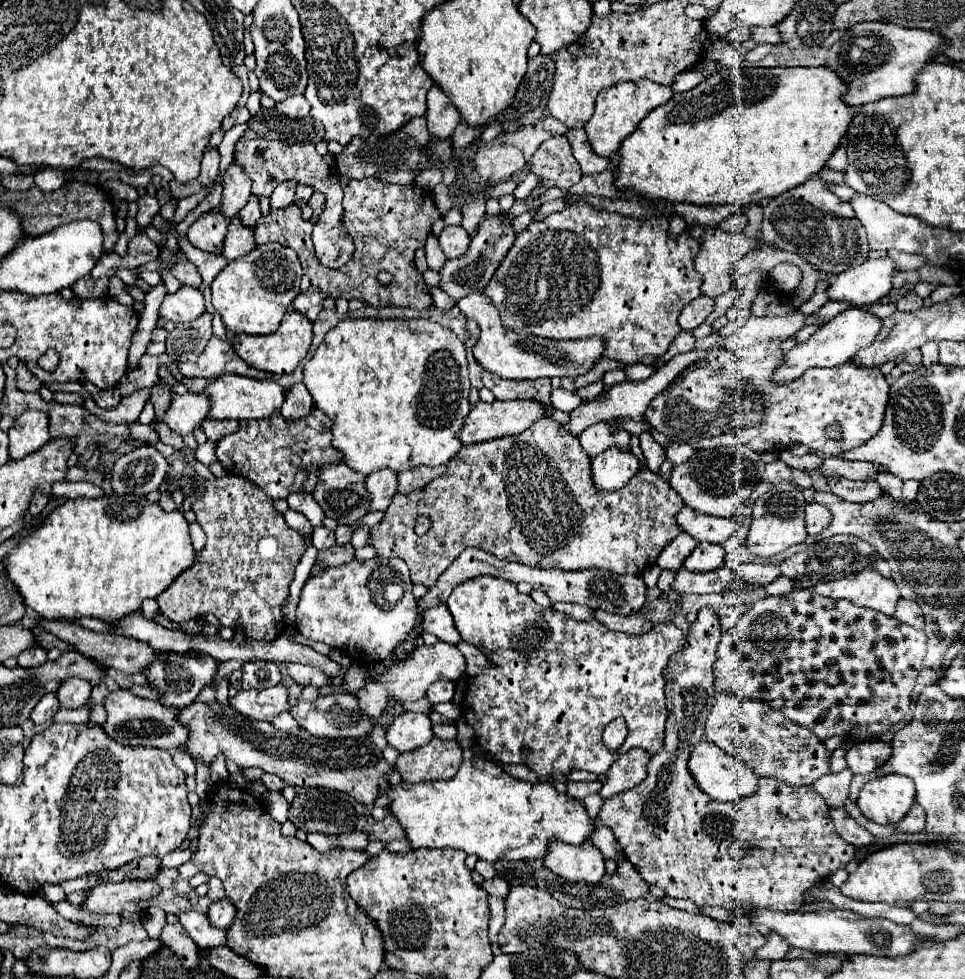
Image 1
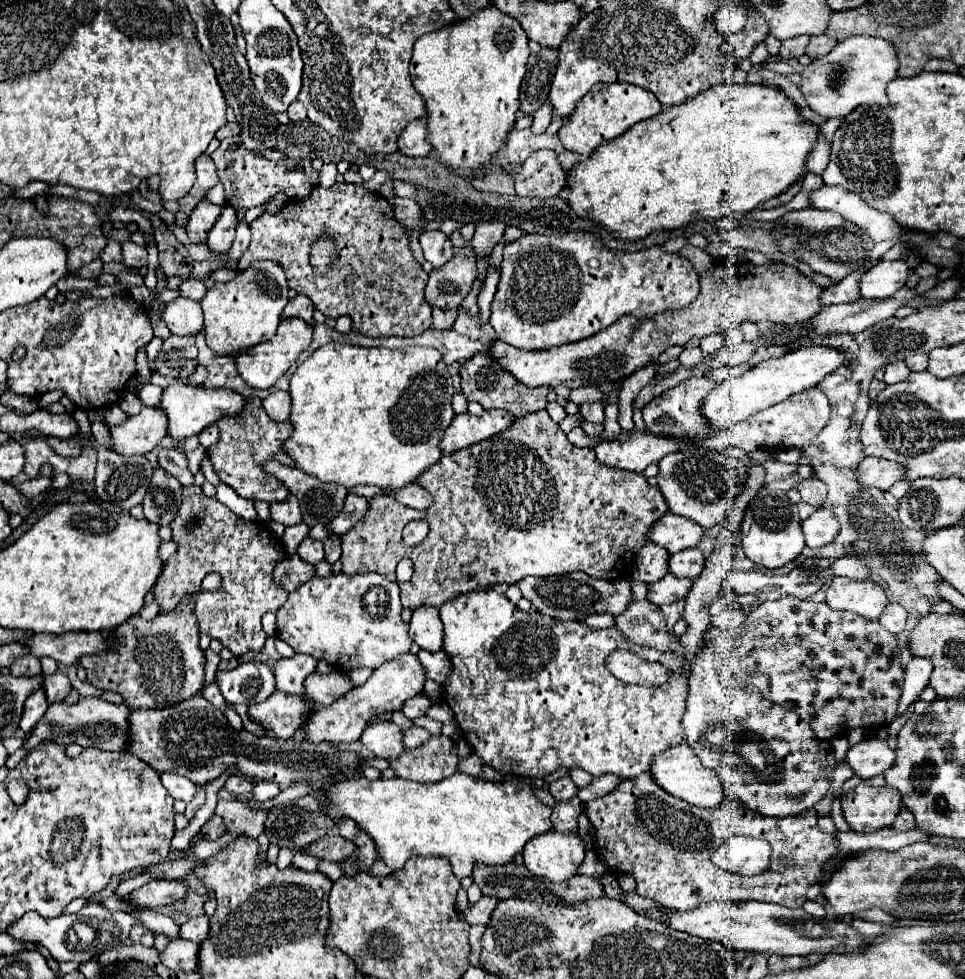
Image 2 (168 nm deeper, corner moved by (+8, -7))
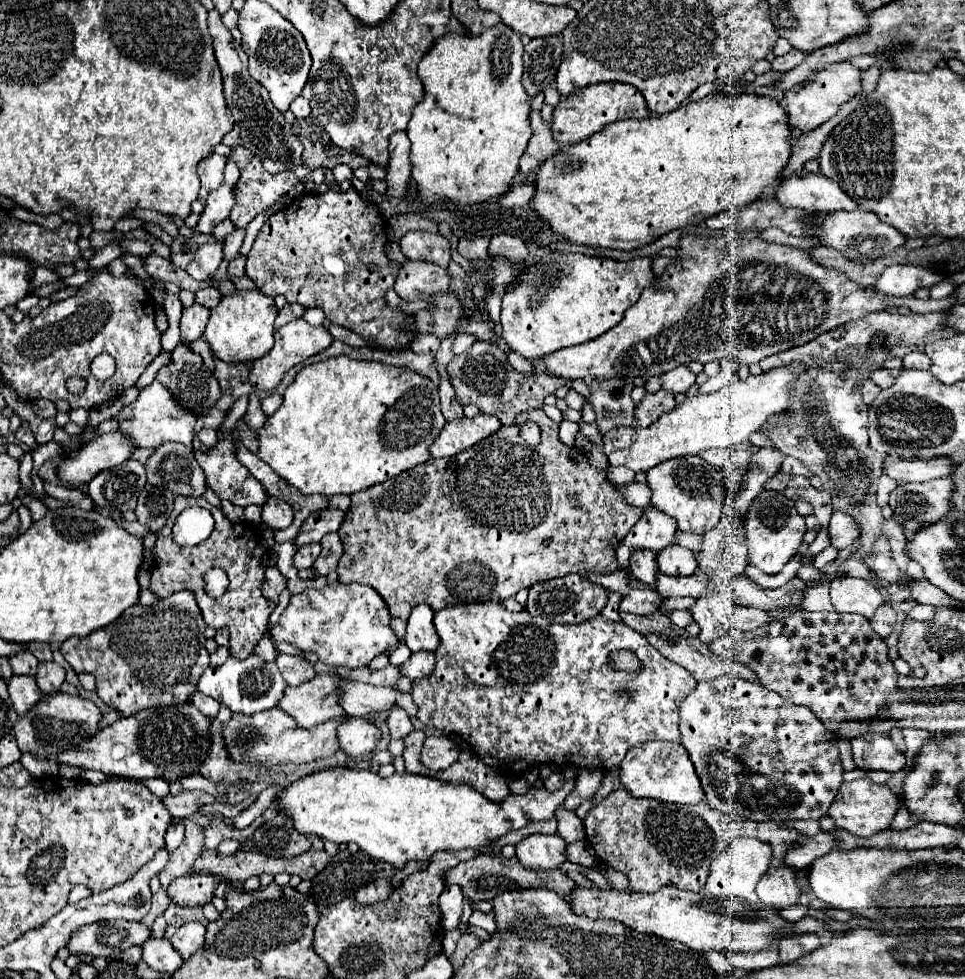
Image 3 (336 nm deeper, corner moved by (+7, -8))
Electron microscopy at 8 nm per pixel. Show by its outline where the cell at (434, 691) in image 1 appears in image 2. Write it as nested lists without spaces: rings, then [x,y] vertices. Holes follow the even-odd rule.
[[[417,694],[417,696],[409,698],[409,700],[401,706],[401,712],[405,714],[405,718],[415,720],[415,718],[423,716],[427,708],[429,708],[429,698],[427,698],[425,694]]]

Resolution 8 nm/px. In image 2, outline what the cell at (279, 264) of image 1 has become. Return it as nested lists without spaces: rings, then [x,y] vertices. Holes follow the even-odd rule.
[[[267,260],[253,262],[245,272],[237,274],[237,280],[229,284],[215,284],[201,300],[207,346],[219,356],[235,356],[247,348],[271,340],[281,322],[281,312],[287,304],[287,292],[289,286],[283,270],[275,262]]]

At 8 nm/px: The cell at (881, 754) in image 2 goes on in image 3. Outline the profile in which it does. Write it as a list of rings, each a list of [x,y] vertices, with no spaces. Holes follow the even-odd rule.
[[[866,733],[852,741],[854,763],[858,769],[878,769],[878,771],[898,771],[906,767],[904,753],[896,753],[890,735],[880,733]]]

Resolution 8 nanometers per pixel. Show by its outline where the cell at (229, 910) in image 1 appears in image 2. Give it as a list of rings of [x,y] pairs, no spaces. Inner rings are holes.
[[[205,914],[191,918],[191,920],[187,920],[185,924],[179,926],[179,938],[191,940],[195,944],[201,944],[205,940],[207,932],[209,932],[209,918]]]

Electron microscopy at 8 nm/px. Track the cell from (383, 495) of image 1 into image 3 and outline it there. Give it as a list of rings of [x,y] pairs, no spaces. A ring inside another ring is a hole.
[[[326,509],[326,511],[318,511],[312,513],[306,523],[302,525],[296,543],[298,545],[308,545],[308,543],[318,543],[324,535],[328,533],[336,533],[342,525],[342,517],[346,515],[346,511],[342,509]]]

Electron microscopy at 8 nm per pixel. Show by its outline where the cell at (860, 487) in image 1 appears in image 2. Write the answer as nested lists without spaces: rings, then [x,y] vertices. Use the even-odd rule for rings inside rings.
[[[809,478],[809,480],[799,480],[797,484],[797,492],[801,494],[801,498],[807,502],[807,504],[813,504],[813,506],[821,506],[826,500],[827,488],[821,480],[817,478]]]

